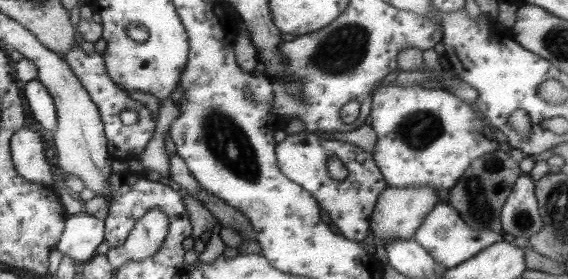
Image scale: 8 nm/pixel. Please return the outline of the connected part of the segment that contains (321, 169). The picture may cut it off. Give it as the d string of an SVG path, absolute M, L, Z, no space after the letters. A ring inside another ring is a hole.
M301 131L295 135L287 135L285 141L277 147L279 153L279 171L301 189L307 189L311 197L319 203L331 223L339 227L341 235L353 243L363 243L367 229L371 227L371 215L375 213L377 197L387 189L383 173L377 169L377 163L371 153L363 151L359 145L339 141L339 139L319 139L309 131ZM337 155L339 161L347 167L347 181L333 181L327 175L327 159Z

